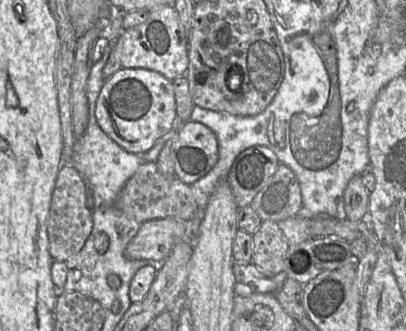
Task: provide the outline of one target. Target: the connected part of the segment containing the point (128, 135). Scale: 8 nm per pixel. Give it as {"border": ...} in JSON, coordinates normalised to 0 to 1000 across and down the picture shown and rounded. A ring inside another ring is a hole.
{"border":[[[298,205],[264,239],[241,287],[234,353],[249,390],[315,462],[352,465],[426,390],[438,353],[424,245],[355,205]]]}

